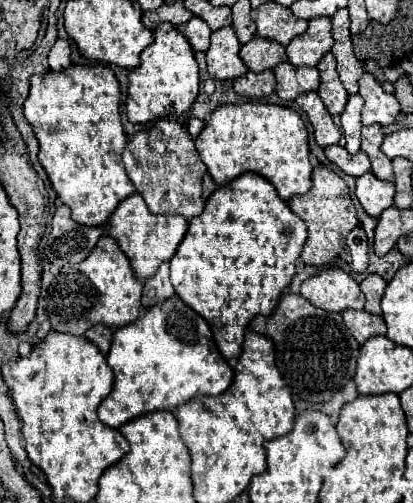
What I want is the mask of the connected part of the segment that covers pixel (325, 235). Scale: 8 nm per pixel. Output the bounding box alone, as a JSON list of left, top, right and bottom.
[290,166,358,266]

